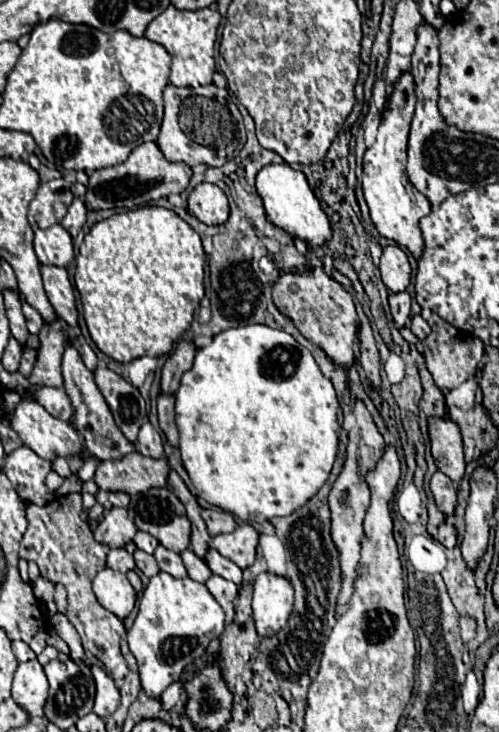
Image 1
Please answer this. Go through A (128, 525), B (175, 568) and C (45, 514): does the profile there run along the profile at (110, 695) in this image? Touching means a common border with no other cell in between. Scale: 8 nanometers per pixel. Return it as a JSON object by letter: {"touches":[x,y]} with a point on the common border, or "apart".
{"A":"apart","B":"apart","C":{"touches":[106,672]}}

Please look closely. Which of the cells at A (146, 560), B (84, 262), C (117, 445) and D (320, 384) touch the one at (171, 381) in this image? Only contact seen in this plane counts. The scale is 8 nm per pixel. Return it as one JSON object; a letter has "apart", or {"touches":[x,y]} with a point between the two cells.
{"A":"apart","B":{"touches":[173,346]},"C":"apart","D":{"touches":[186,371]}}

